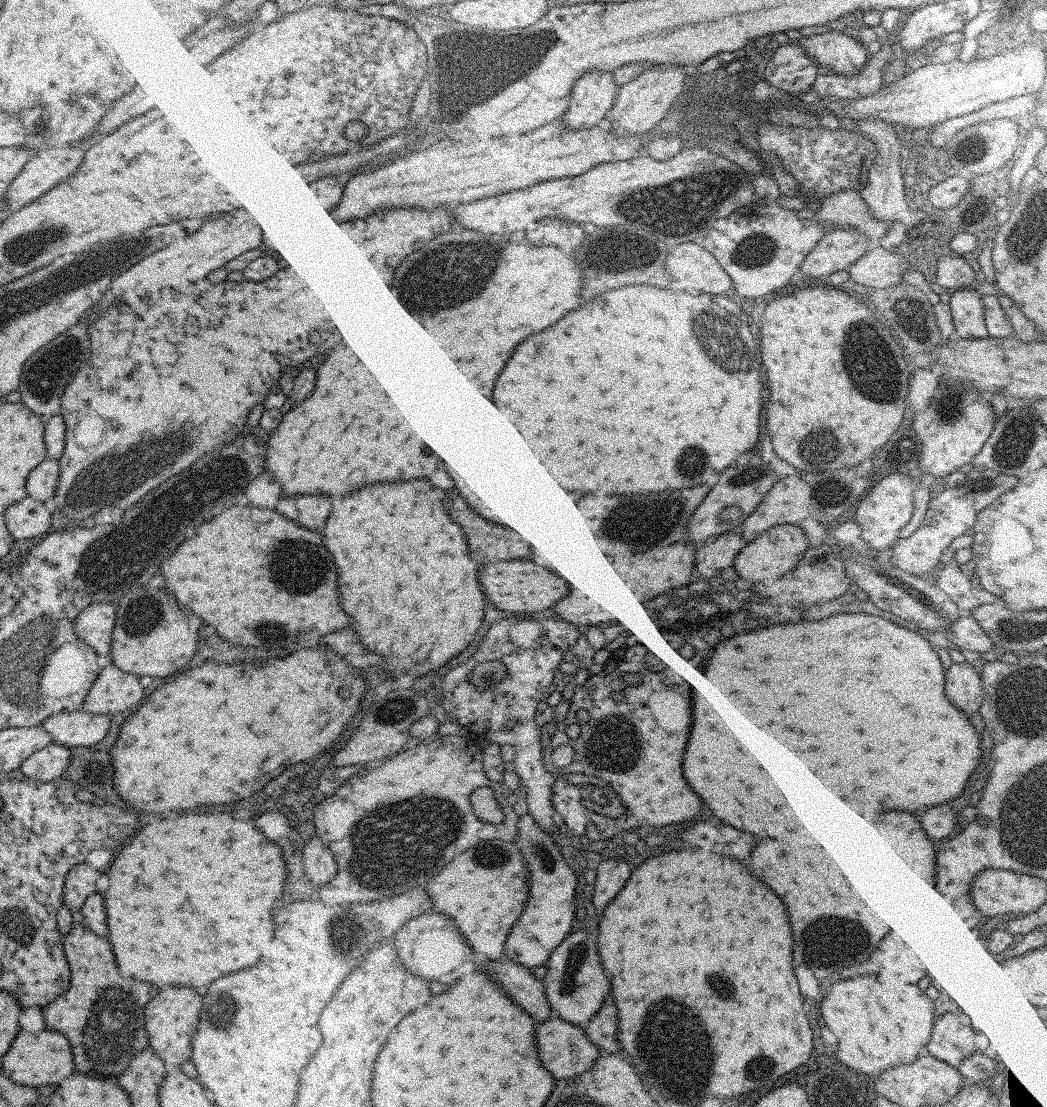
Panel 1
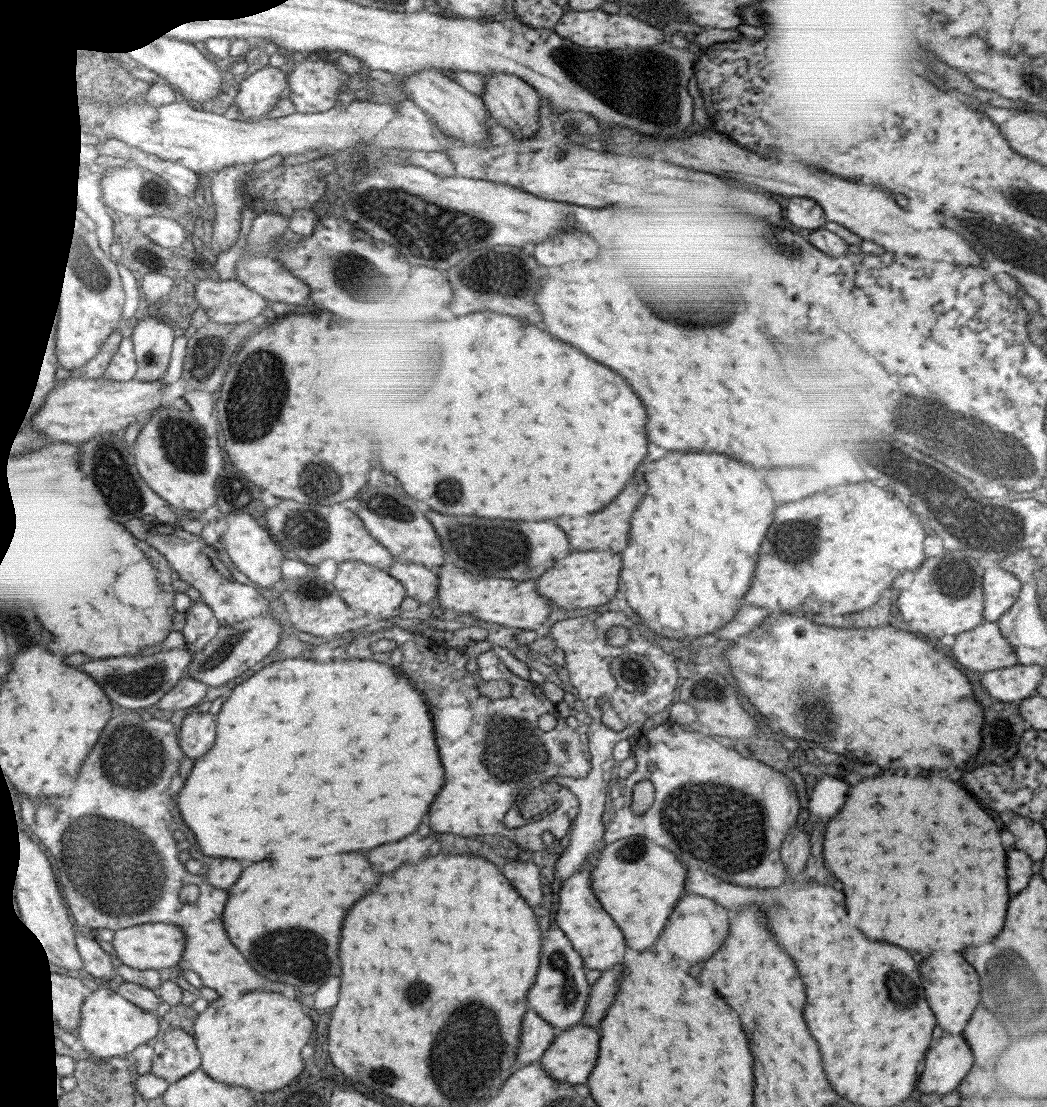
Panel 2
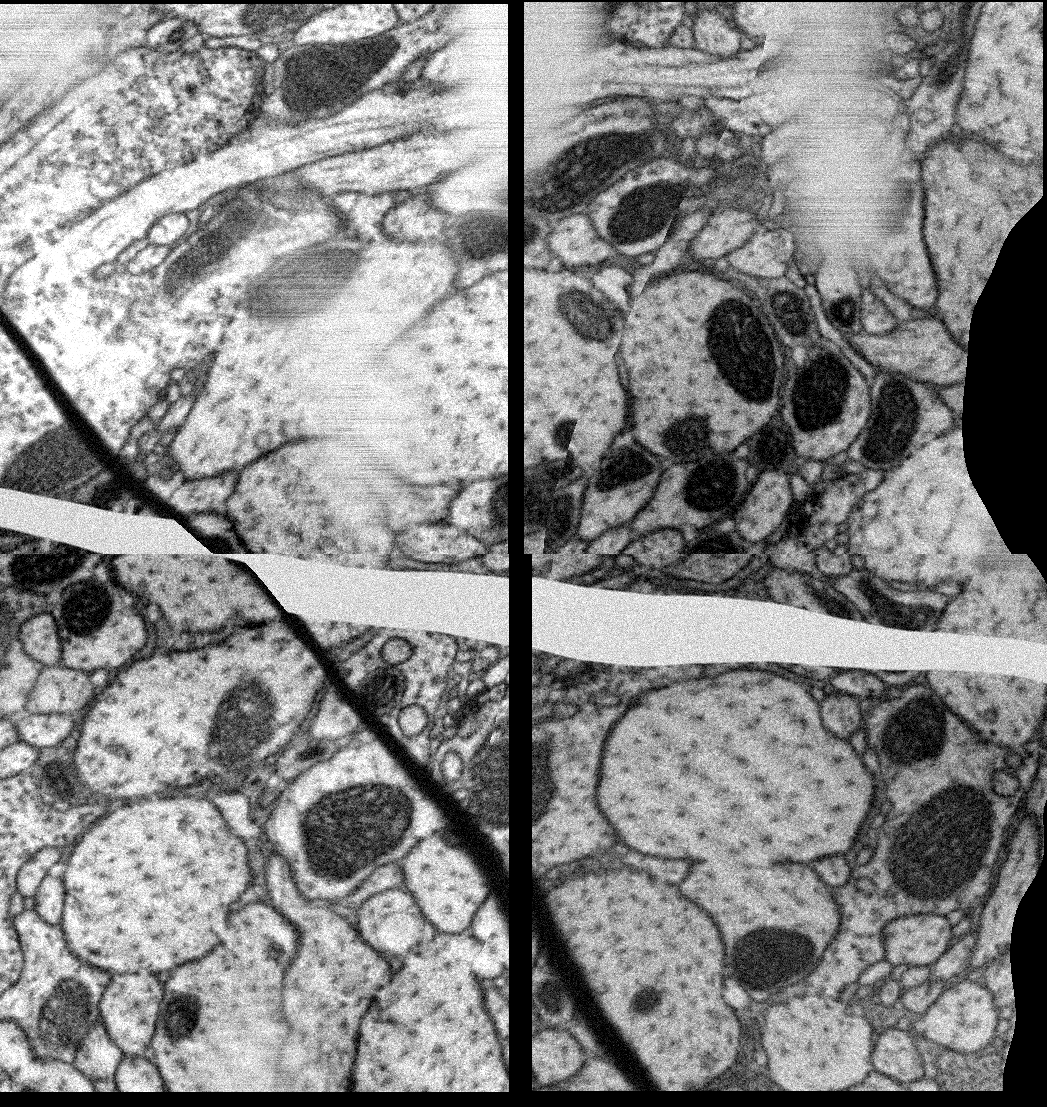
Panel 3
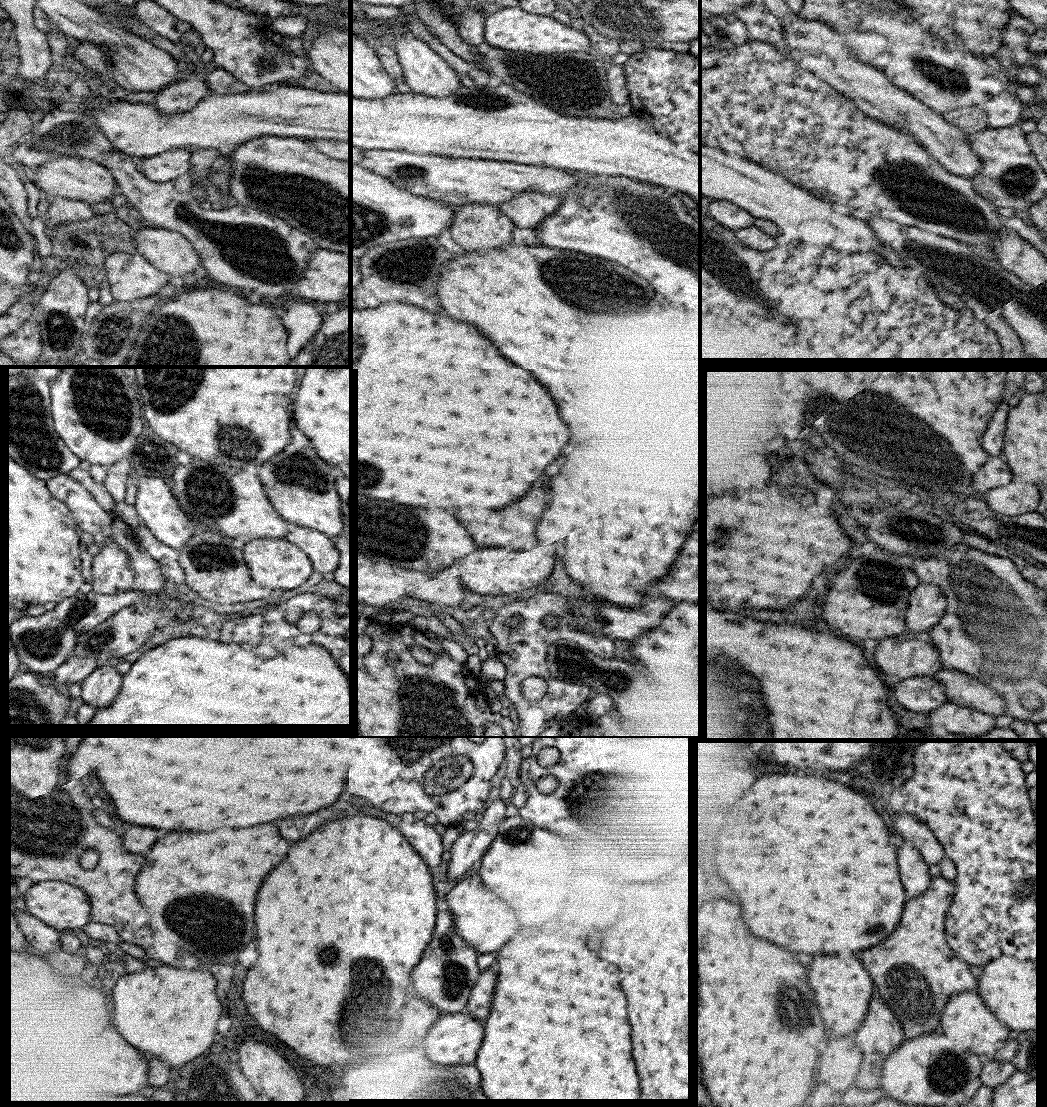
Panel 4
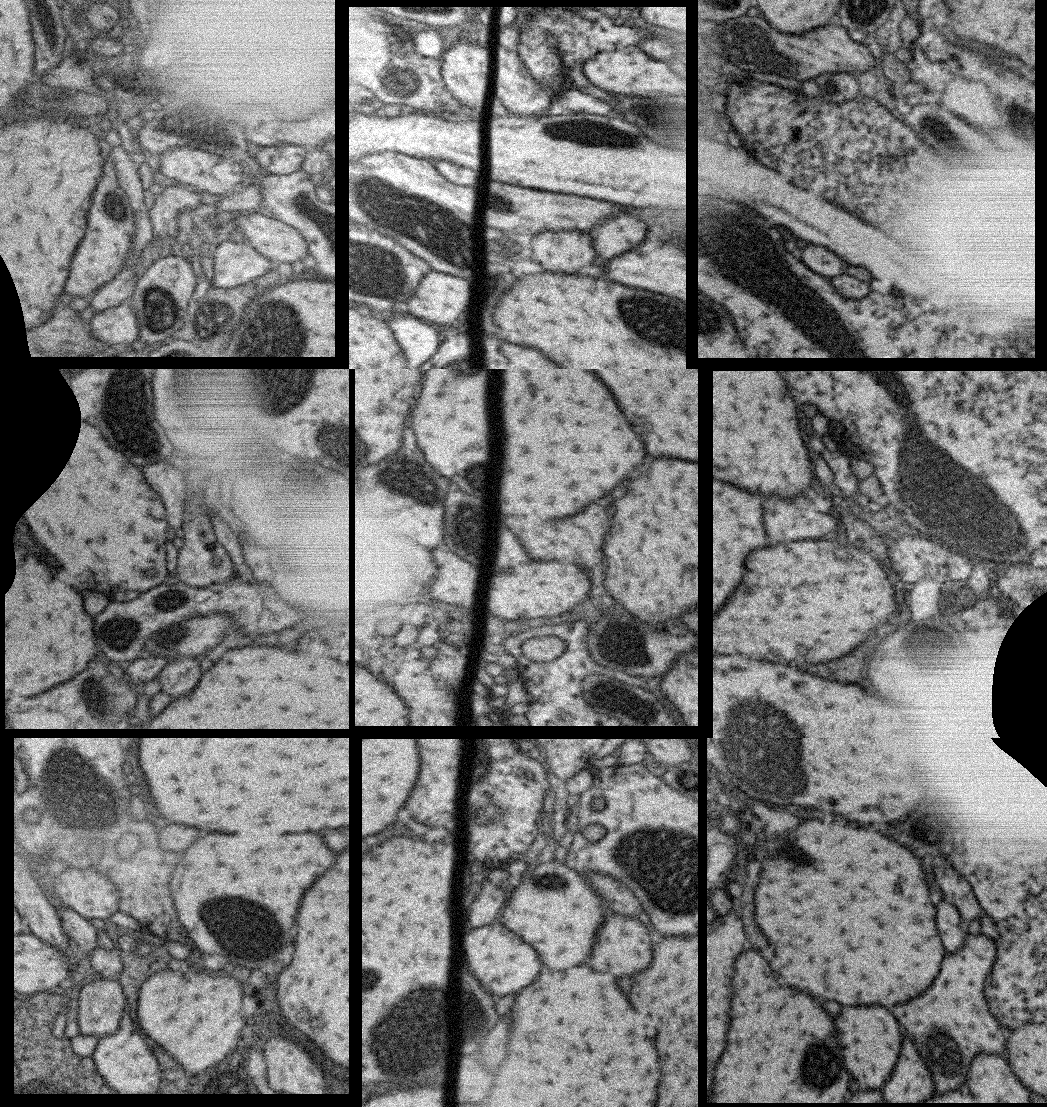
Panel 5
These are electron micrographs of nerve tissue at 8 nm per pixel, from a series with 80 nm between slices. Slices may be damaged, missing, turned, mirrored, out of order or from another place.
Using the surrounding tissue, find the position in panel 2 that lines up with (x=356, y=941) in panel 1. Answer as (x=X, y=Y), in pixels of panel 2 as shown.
(x=768, y=920)

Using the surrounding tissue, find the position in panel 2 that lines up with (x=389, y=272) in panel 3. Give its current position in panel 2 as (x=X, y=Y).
(x=590, y=290)

